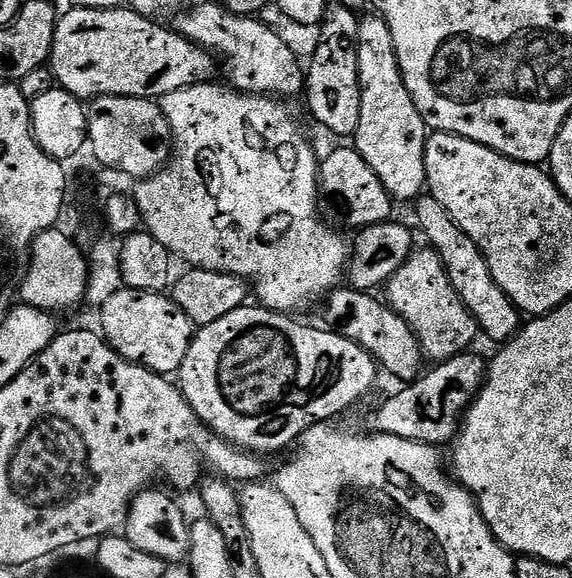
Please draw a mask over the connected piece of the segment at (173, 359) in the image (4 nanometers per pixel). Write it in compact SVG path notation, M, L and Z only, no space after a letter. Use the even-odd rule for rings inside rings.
M128 289L114 291L117 292L107 296L101 307L99 331L105 342L127 361L138 363L156 375L176 376L193 340L194 323L178 309L177 302L168 294Z

